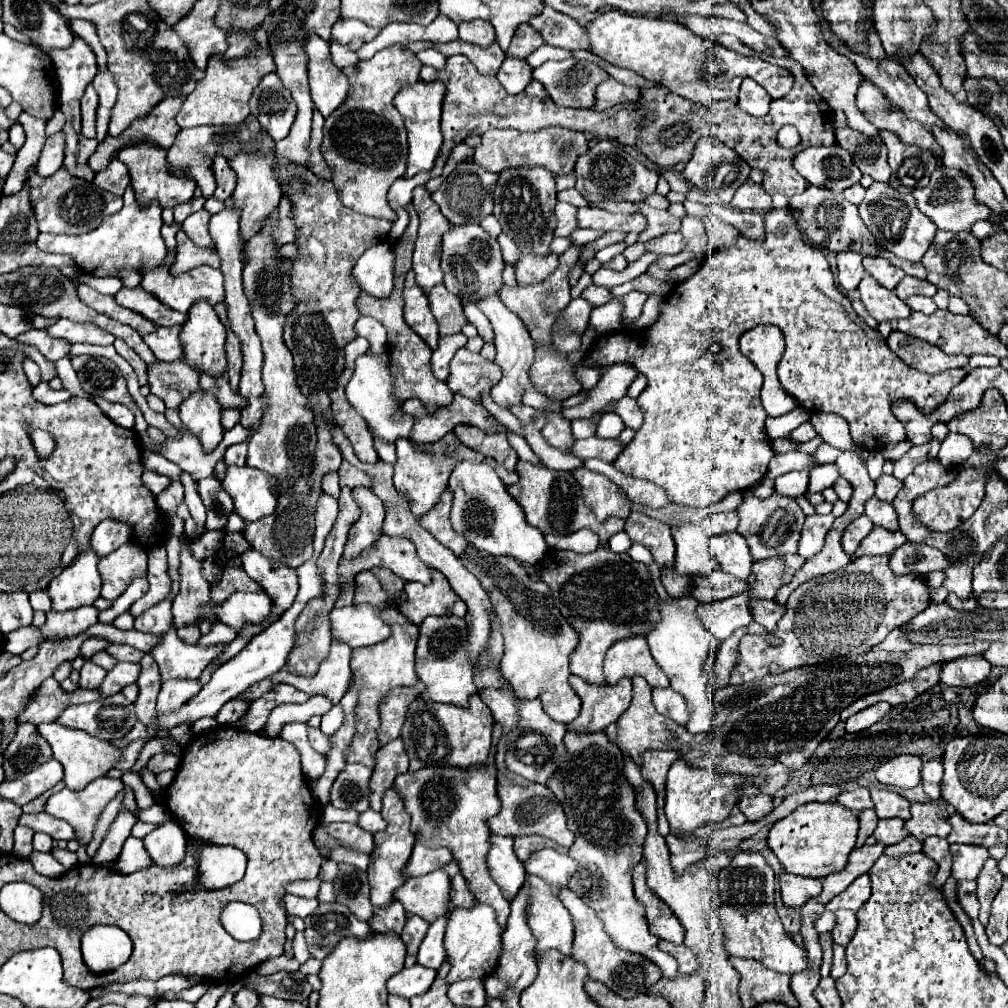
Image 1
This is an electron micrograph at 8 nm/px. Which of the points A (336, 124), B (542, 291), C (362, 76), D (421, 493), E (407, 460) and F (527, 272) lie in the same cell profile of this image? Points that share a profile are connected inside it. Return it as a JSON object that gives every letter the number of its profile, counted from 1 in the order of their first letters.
{"A":1,"B":2,"C":1,"D":3,"E":3,"F":4}

